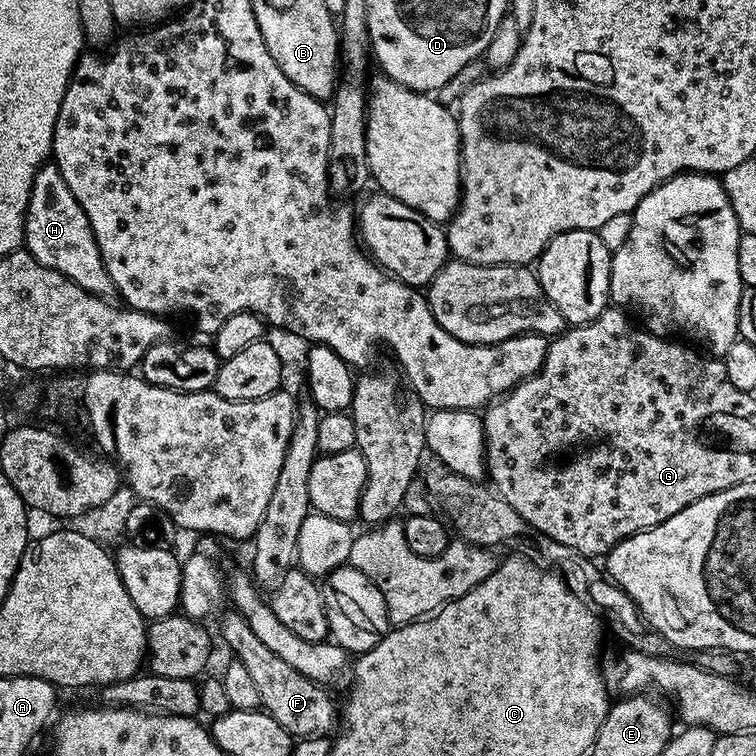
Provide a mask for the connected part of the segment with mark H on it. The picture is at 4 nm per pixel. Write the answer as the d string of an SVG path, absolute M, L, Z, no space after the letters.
M55 163L43 164L32 183L28 213L24 216L23 247L42 262L42 266L58 270L58 274L70 278L87 292L105 298L113 295L112 279L102 262L94 230L90 230L90 222L82 206L78 206L78 198L70 194L70 186L66 186L66 178L62 178Z

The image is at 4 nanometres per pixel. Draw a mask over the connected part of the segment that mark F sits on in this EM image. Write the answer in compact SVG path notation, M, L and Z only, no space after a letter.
M228 610L219 617L220 636L229 648L231 655L246 666L247 673L258 690L259 707L278 722L293 738L305 736L328 736L338 728L338 704L332 701L333 693L329 689L315 684L310 678L298 674L294 666L282 662L262 641L256 637L254 630L235 610Z

